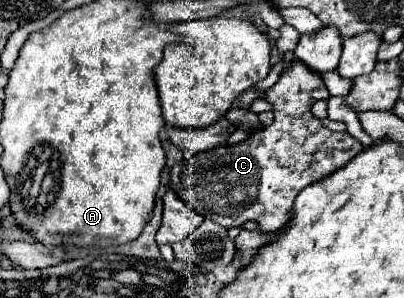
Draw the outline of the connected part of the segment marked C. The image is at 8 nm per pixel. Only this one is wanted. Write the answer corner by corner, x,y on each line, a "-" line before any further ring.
293,61
293,67
265,91
265,99
273,105
273,123
253,131
241,143
193,153
175,163
171,169
173,193
199,215
227,229
255,221
265,235
277,233
289,221
293,199
303,187
331,175
363,149
355,137
325,129
311,113
311,105
327,97
321,75
313,75
303,63

